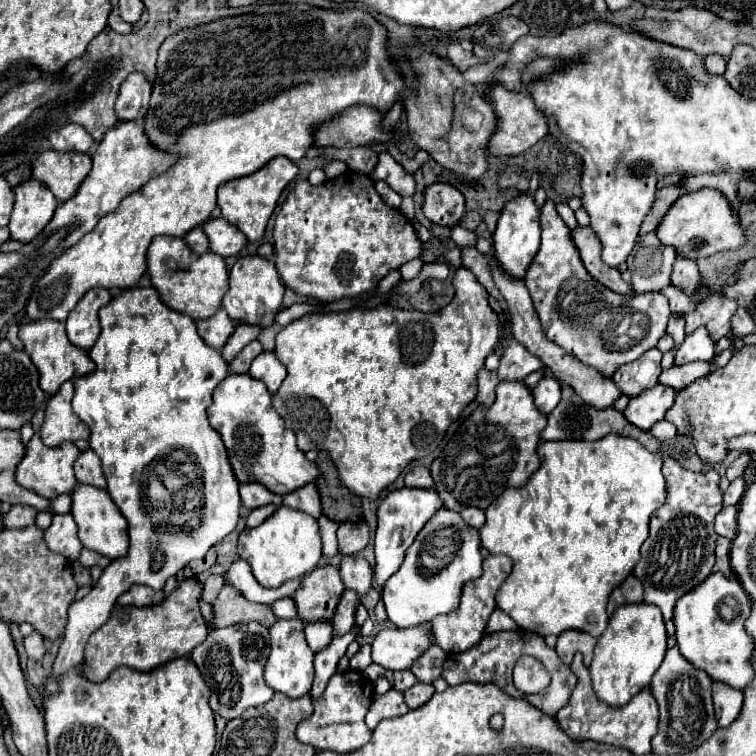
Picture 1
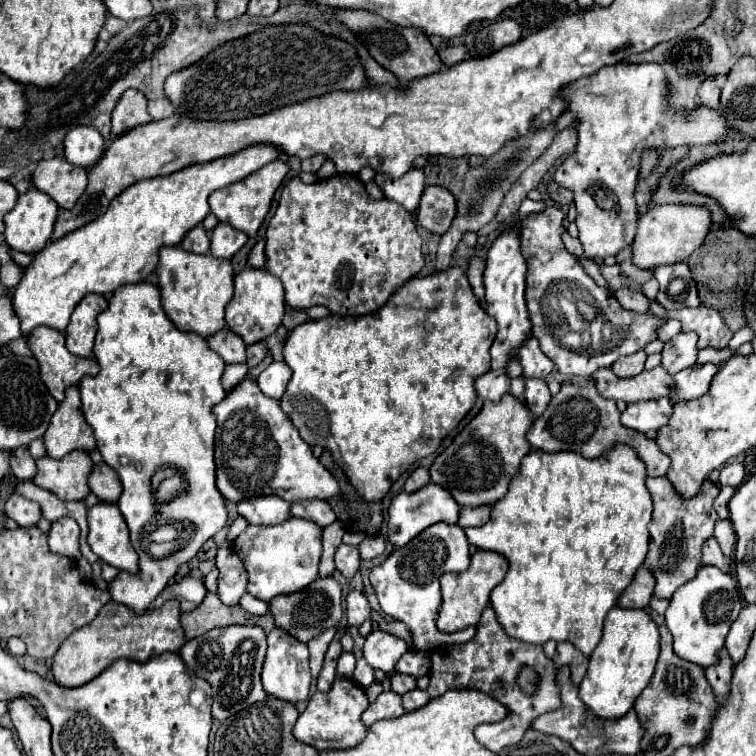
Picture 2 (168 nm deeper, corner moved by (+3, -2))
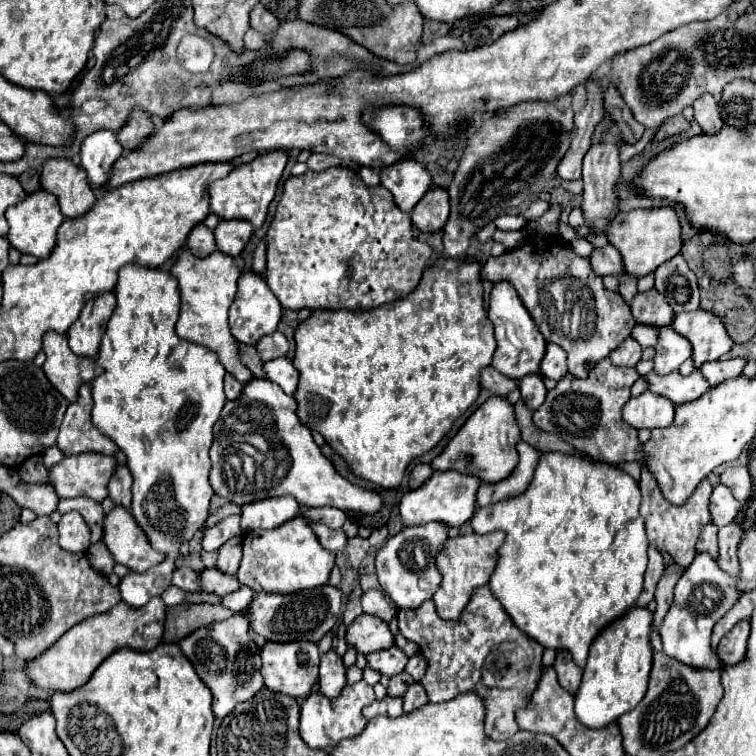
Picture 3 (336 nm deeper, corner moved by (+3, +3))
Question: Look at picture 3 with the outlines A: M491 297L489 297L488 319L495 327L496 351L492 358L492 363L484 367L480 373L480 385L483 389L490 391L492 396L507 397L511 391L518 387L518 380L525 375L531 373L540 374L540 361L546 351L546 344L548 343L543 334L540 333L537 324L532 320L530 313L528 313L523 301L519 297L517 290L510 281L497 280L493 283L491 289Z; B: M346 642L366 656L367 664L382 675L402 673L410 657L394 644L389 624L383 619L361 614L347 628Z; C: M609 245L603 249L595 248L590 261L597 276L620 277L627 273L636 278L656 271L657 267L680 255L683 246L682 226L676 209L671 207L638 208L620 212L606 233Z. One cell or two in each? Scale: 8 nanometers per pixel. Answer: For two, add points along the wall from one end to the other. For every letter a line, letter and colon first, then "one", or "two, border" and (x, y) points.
A: two, border (489, 364), (503, 373), (516, 381)
B: two, border (393, 643), (389, 648), (365, 655)
C: two, border (609, 244), (612, 244), (620, 254), (626, 272)

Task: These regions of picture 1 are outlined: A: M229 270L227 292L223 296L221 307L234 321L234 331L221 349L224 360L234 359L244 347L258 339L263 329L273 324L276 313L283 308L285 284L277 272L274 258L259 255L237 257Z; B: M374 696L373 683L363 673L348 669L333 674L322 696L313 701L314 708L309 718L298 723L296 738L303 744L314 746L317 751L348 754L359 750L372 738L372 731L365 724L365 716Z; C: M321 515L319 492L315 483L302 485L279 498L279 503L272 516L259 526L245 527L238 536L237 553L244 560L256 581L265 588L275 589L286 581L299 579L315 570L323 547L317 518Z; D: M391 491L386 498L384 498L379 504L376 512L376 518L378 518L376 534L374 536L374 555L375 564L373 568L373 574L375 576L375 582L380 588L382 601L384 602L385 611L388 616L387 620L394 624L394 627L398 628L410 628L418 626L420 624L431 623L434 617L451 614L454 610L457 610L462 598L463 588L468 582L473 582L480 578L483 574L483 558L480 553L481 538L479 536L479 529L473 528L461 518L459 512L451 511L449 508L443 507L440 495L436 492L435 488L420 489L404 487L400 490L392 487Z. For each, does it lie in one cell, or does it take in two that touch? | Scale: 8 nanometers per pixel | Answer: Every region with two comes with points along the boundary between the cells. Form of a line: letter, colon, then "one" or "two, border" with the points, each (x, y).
A: two, border (235, 323), (247, 322), (263, 328)
B: one
C: two, border (279, 503), (294, 509), (300, 509), (316, 518)
D: two, border (442, 507), (419, 530), (406, 550), (399, 568), (385, 582), (382, 590)

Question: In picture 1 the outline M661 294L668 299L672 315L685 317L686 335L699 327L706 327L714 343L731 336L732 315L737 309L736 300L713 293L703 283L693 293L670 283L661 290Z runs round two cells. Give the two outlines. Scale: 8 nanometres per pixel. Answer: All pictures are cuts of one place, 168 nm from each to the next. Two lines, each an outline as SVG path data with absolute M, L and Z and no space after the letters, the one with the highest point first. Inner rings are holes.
M672 283L661 290L661 294L666 296L669 301L672 315L680 317L686 317L686 313L693 312L697 305L706 300L708 295L712 293L713 291L710 291L710 288L703 283L693 293L683 291L682 288L674 286Z
M720 293L708 295L706 300L700 302L693 312L686 313L686 335L699 327L706 327L714 343L721 338L731 336L731 320L736 309L736 300L723 297Z

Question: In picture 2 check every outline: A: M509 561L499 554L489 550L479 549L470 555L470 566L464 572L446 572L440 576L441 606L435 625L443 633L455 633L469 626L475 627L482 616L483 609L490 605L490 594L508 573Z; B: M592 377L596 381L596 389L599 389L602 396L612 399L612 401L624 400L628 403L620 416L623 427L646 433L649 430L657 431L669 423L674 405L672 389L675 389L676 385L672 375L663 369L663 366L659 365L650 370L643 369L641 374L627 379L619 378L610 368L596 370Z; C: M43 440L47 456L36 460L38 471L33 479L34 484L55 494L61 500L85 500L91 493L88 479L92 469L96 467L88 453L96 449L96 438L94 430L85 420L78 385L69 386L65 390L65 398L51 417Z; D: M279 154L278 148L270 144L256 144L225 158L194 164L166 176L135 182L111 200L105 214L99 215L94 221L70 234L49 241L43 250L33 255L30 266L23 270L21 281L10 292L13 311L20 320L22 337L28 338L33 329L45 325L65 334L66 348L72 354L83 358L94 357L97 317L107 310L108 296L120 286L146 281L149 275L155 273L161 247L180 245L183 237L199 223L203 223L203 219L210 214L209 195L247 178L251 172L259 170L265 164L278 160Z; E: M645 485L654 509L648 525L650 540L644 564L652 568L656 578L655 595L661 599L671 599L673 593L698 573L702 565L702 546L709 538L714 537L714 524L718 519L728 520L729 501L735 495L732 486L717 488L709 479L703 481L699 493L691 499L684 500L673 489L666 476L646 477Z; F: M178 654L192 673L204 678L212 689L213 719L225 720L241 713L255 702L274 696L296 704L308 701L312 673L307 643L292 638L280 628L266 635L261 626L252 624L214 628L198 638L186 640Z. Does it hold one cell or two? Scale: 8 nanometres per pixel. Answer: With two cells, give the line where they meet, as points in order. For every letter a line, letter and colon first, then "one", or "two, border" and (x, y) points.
A: one
B: two, border (671, 399), (662, 396), (655, 399), (630, 401), (628, 403)
C: two, border (87, 453), (82, 449), (74, 449), (60, 458), (47, 456)
D: two, border (107, 296), (93, 292), (88, 293), (74, 307), (65, 332)
E: two, border (720, 489), (713, 500), (713, 509), (719, 518)
F: two, border (266, 635), (266, 650), (260, 678), (261, 685), (268, 694)

